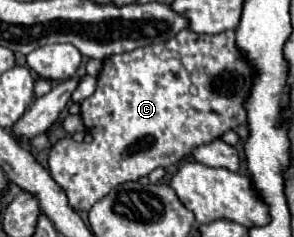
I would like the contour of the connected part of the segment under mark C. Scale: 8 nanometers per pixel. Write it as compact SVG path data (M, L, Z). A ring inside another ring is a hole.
M181 30L175 38L165 40L165 42L157 42L157 44L149 44L149 46L141 46L135 48L133 52L125 52L125 54L113 54L109 58L103 60L103 68L97 76L97 90L91 98L87 98L81 104L81 118L87 126L87 130L93 136L93 142L85 144L85 142L75 142L71 138L61 138L57 140L57 144L53 144L53 148L49 150L49 172L53 176L53 180L67 192L69 198L69 206L77 212L81 210L89 210L97 200L105 198L115 186L123 184L123 182L135 182L141 176L147 176L151 170L155 168L167 168L171 164L181 162L183 158L187 158L191 154L191 150L195 146L201 146L203 142L211 142L215 138L219 138L225 130L237 128L239 124L245 124L245 110L243 110L243 102L251 90L251 82L253 82L253 72L249 72L251 68L247 66L247 62L243 58L239 58L239 54L235 54L235 32L221 32L221 34L195 34L189 30Z

